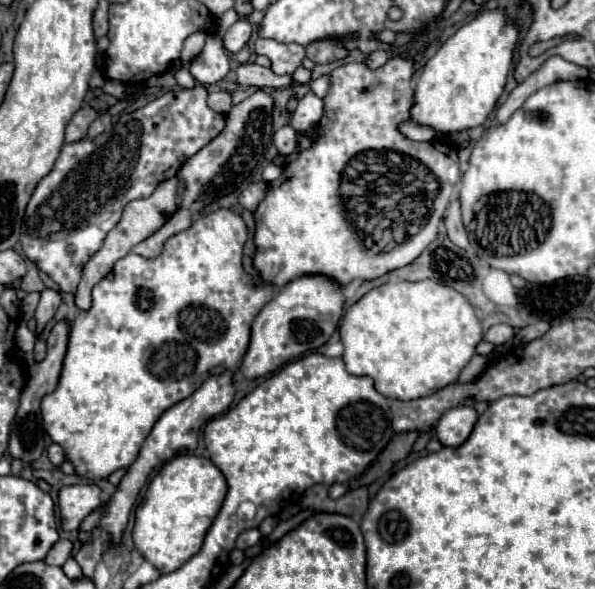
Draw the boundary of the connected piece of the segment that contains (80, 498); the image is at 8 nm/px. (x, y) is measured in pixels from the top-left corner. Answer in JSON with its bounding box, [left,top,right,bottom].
[59,484,101,532]

